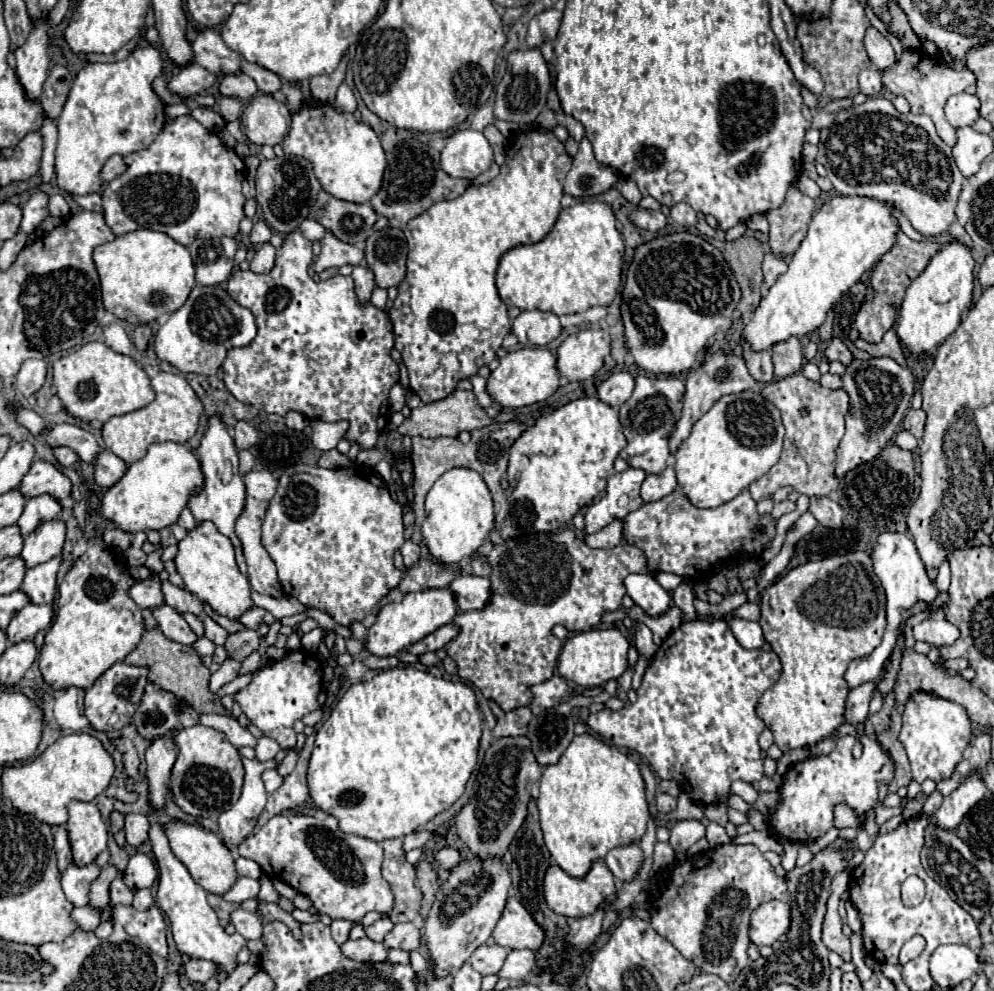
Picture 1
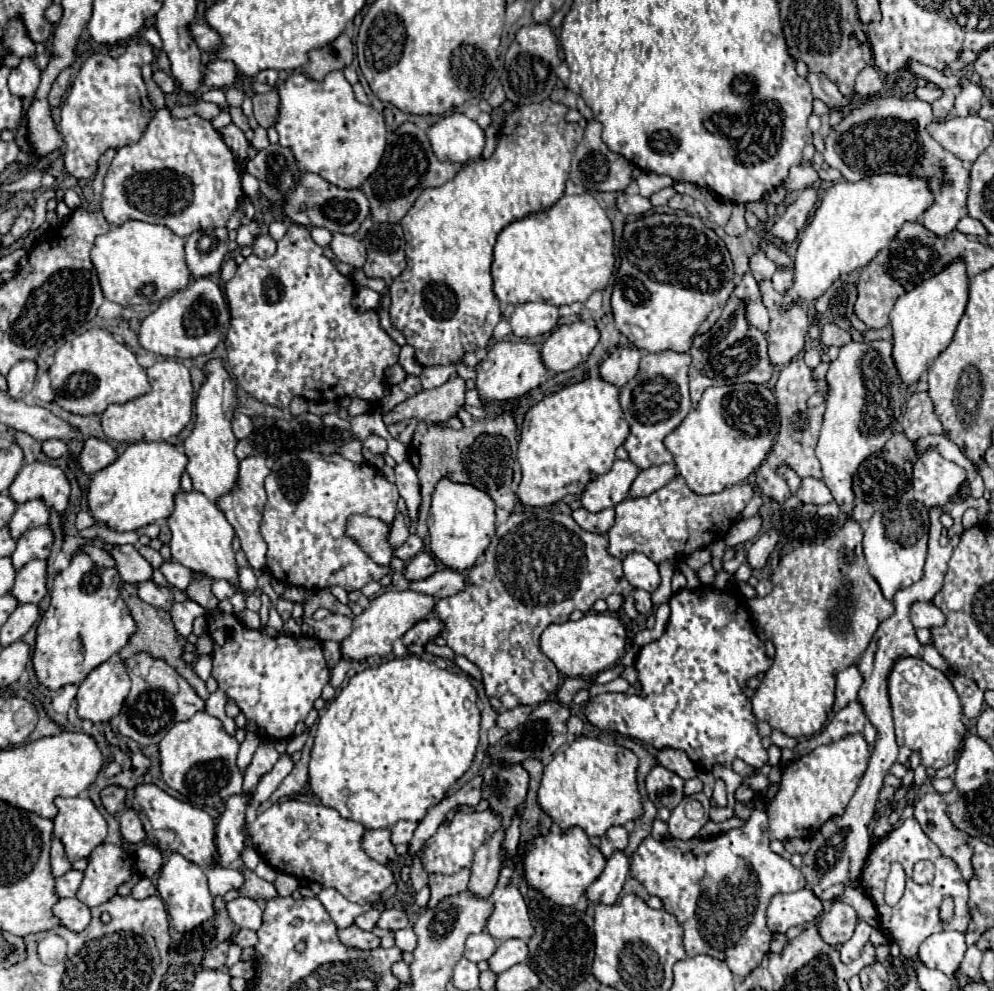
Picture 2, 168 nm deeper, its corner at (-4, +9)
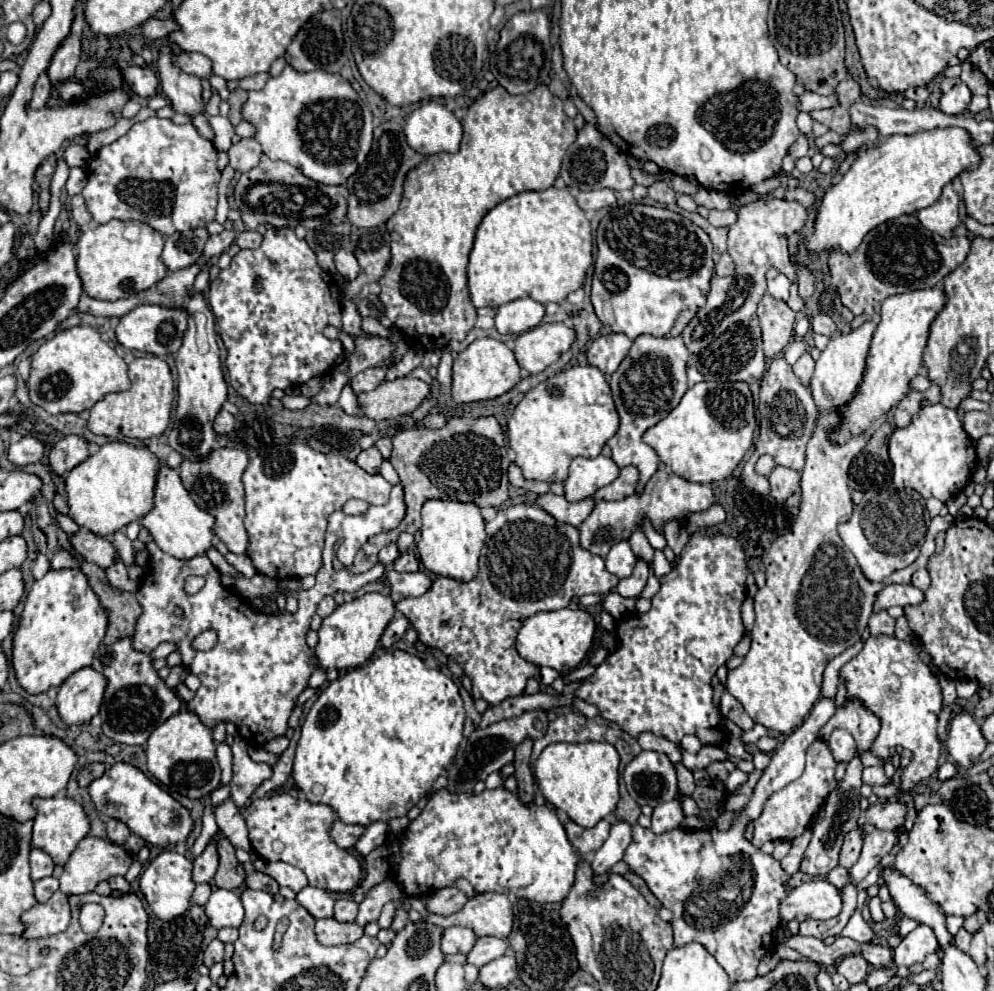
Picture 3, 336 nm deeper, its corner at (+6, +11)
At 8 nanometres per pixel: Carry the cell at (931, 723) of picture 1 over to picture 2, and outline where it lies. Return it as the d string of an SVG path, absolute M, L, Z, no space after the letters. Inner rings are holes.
M907 657L899 659L889 675L889 697L895 719L895 735L899 745L907 745L911 751L921 755L923 767L941 769L957 759L957 753L963 745L967 727L963 721L961 701L951 685L951 681L923 659ZM907 669L921 669L917 679L909 683L903 675Z

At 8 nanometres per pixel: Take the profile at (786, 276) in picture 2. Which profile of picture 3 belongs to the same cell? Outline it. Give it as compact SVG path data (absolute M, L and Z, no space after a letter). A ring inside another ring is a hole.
M779 275L769 281L769 295L777 301L787 301L789 299L789 279L785 275Z

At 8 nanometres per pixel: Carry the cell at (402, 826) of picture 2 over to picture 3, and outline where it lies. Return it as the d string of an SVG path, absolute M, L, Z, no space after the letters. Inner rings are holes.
M383 821L369 823L369 825L365 827L365 833L363 833L363 835L357 839L357 843L353 845L355 855L357 855L357 857L365 857L365 855L369 855L375 847L383 845L387 833L389 833L387 823L383 823Z

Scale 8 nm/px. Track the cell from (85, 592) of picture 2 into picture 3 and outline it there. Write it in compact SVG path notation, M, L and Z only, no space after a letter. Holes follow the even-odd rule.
M79 569L49 571L43 579L31 585L23 605L23 613L13 633L11 665L19 685L29 695L39 695L51 687L59 687L71 673L89 667L93 661L93 653L97 651L97 647L105 637L105 625L107 625L107 617L101 609L101 603L97 601L97 595L91 591L91 587L85 581L85 575Z

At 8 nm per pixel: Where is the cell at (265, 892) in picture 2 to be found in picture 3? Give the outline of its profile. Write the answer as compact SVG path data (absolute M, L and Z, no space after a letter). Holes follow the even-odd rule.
M217 831L213 835L219 849L219 869L215 873L215 883L221 889L237 889L245 883L245 871L241 863L235 859L235 847L229 843L229 839Z

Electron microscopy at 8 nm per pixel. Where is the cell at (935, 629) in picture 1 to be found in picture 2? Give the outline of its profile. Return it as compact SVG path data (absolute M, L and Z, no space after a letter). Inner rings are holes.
M927 601L927 603L913 603L911 621L913 621L913 625L917 629L919 627L929 627L931 629L931 627L945 625L947 617L945 617L945 613L939 607L935 607L931 601Z

